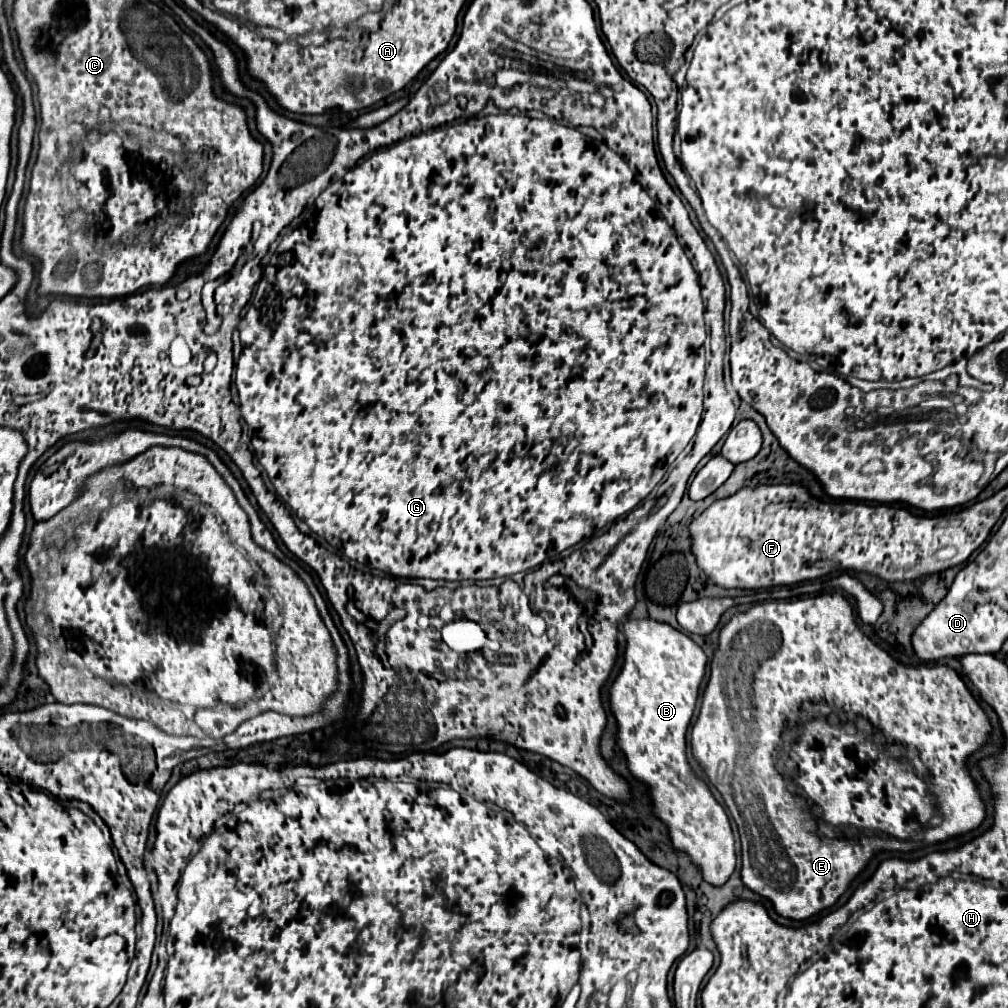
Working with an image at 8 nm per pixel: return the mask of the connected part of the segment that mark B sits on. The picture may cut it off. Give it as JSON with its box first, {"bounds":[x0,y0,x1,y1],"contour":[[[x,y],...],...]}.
{"bounds":[609,619,735,885],"contour":[[[627,619],[623,623],[625,653],[619,675],[609,687],[609,707],[617,719],[615,743],[627,759],[629,773],[643,785],[647,785],[653,815],[667,825],[669,841],[675,851],[689,855],[691,863],[701,871],[703,881],[709,885],[723,885],[735,871],[735,839],[725,809],[715,801],[709,787],[697,779],[687,763],[685,753],[685,729],[691,723],[693,709],[699,695],[699,683],[705,677],[707,657],[703,649],[693,643],[685,633],[673,629],[667,623],[653,619]]]}

